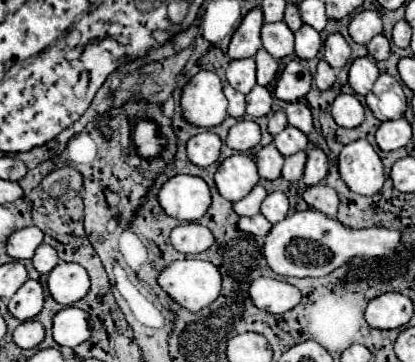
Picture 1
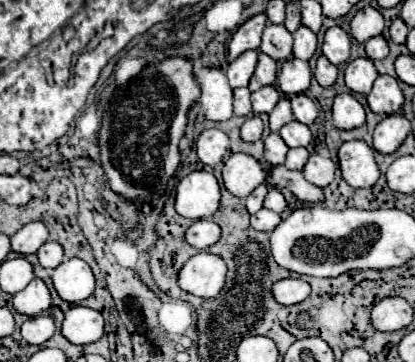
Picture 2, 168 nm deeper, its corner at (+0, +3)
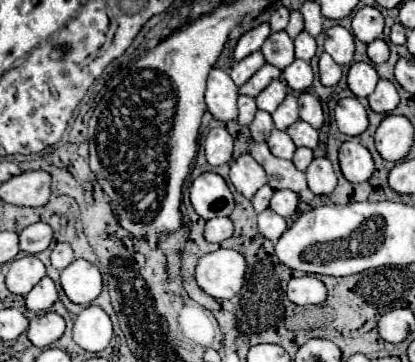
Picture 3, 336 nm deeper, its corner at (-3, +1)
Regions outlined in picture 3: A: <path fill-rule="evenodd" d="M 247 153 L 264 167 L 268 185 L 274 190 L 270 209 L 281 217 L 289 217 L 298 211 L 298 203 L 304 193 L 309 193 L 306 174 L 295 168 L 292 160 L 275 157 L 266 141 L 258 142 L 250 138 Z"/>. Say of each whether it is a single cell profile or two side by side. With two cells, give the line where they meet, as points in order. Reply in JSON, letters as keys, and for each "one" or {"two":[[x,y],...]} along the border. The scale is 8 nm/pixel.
{"A":{"two":[[274,190],[289,188],[301,196]]}}

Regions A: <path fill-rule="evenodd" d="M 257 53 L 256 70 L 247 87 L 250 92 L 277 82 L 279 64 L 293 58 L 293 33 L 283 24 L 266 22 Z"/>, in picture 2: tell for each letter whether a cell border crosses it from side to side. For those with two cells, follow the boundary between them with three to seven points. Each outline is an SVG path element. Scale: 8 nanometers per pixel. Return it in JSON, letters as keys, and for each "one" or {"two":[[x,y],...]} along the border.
{"A":{"two":[[258,50],[265,52],[279,63]]}}

